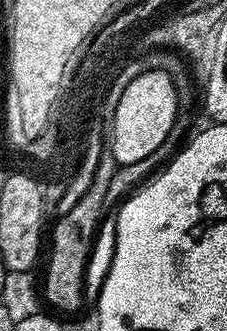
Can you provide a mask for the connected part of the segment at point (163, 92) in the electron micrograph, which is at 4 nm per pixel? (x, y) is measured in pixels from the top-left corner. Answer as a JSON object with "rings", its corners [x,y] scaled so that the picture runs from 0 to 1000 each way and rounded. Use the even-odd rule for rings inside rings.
{"rings":[[[665,215],[621,221],[612,233],[573,245],[533,281],[533,299],[515,308],[511,363],[498,366],[498,474],[520,502],[586,498],[586,486],[621,486],[656,474],[709,438],[736,429],[744,402],[762,390],[771,363],[789,356],[789,287],[771,278],[771,251],[727,218]]]}

